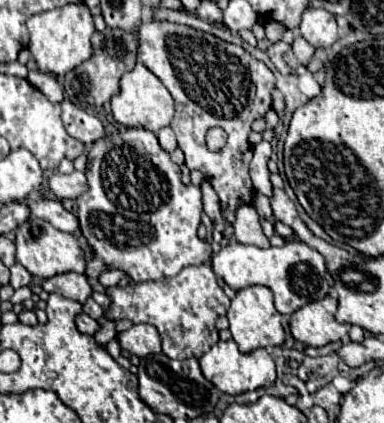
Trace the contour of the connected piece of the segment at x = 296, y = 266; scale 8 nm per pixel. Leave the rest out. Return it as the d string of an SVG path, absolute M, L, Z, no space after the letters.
M286 239L282 247L268 247L268 249L256 245L242 245L234 241L222 247L212 257L212 269L234 291L250 285L266 285L268 289L272 289L274 305L282 315L290 315L302 305L310 301L320 301L330 293L330 285L326 281L324 257L300 239Z

